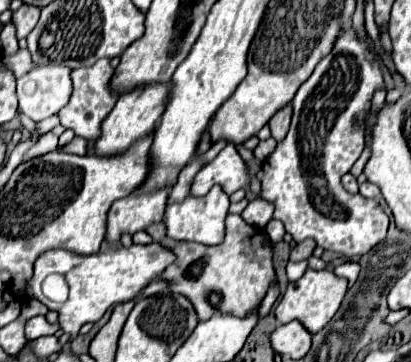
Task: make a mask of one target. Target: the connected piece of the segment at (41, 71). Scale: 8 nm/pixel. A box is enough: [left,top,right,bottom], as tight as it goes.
[18,66,72,124]

